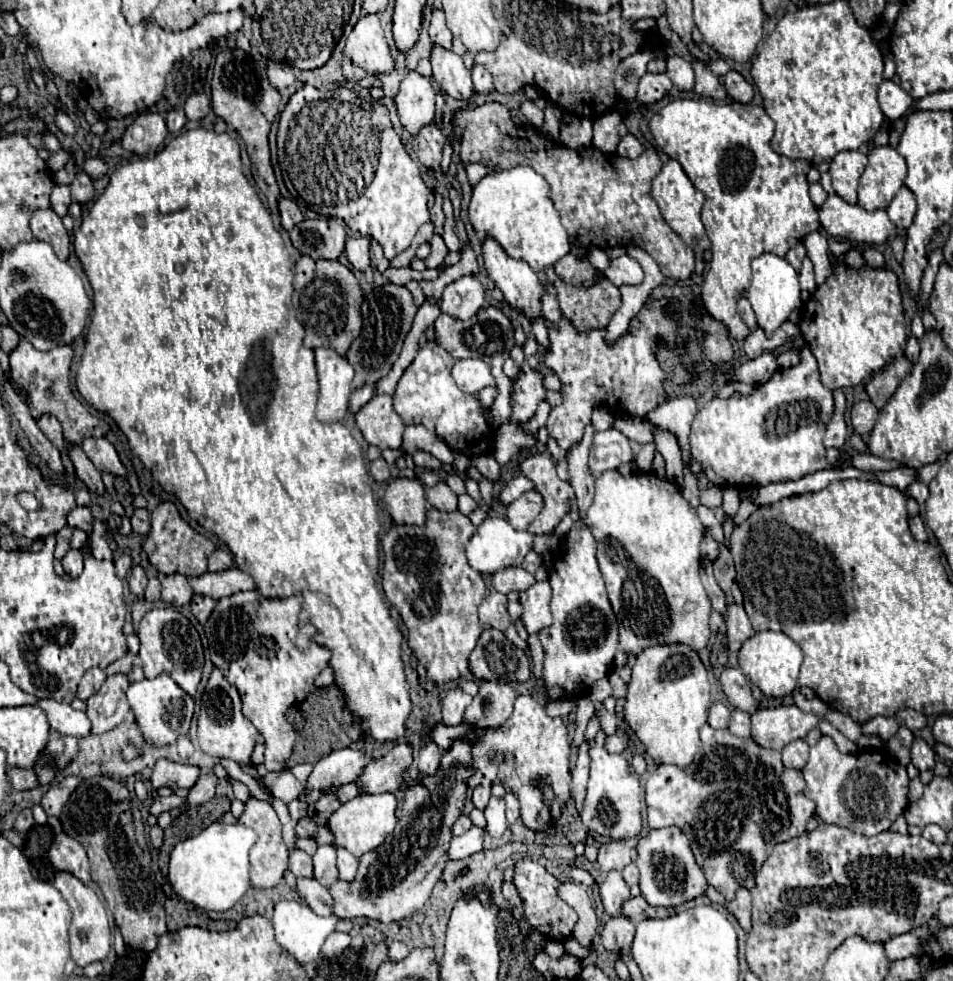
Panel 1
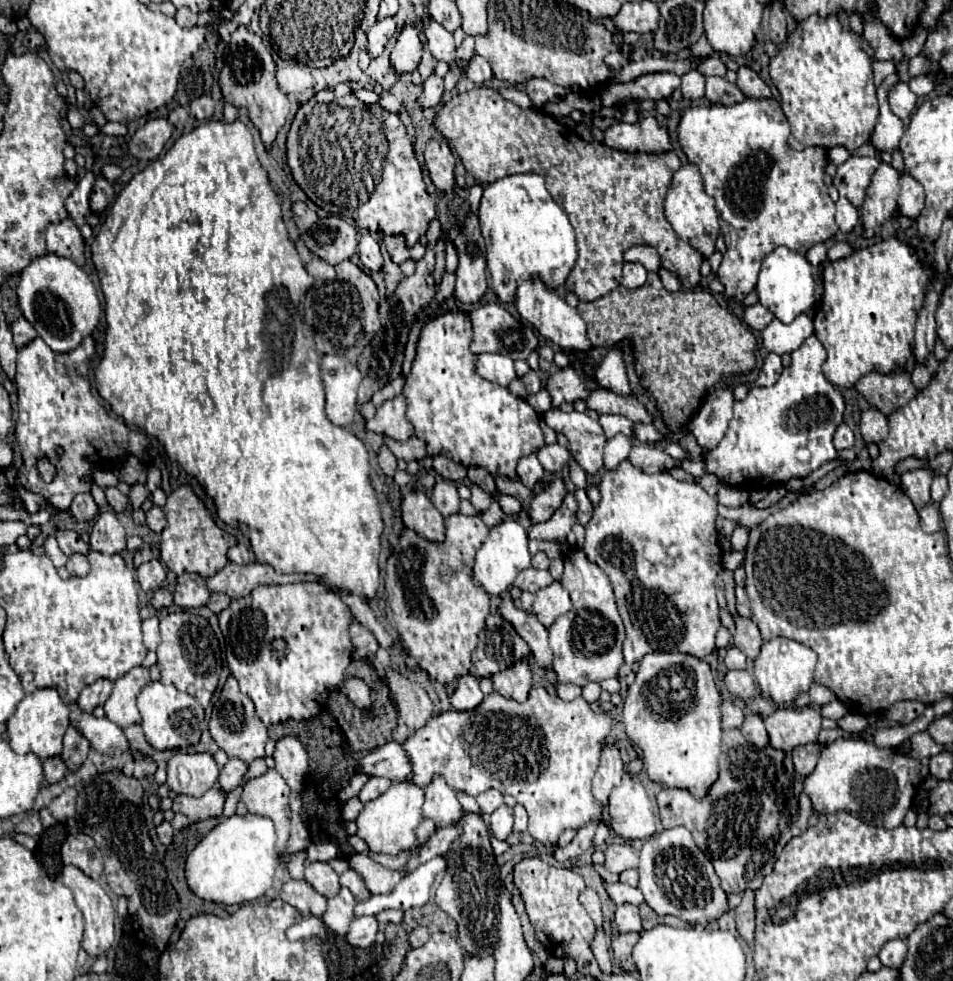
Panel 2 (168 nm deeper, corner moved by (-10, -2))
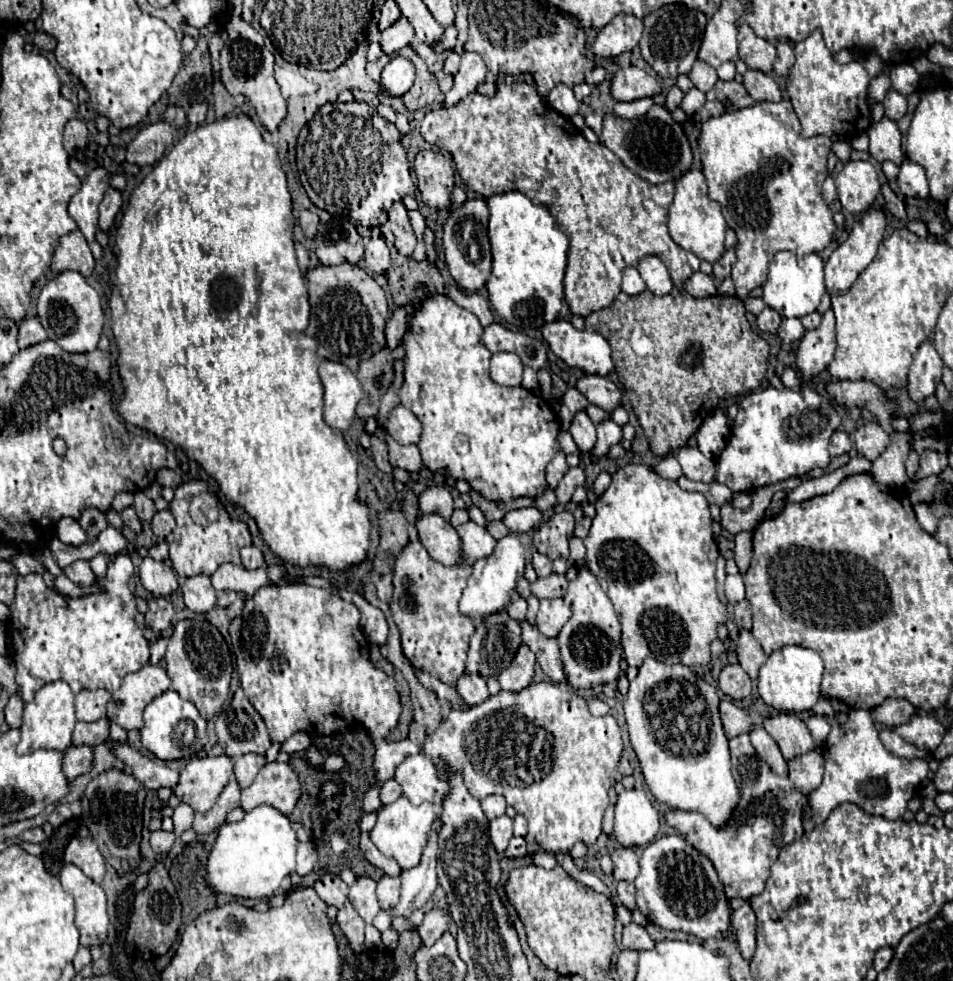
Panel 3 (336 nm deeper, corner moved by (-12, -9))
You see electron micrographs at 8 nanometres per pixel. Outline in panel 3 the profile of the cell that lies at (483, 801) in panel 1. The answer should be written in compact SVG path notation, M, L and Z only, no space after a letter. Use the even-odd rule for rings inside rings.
M488 796L482 800L482 810L488 816L488 820L494 820L506 812L506 800L504 796Z

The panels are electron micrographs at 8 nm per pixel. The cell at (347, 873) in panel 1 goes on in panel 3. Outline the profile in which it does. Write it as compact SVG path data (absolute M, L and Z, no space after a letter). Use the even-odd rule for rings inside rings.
M382 876L378 880L378 904L380 908L388 910L394 908L400 900L400 878L392 878L392 876Z

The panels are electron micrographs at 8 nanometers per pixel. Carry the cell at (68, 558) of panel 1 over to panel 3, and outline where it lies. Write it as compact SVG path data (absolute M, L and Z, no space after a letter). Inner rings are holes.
M76 560L76 562L72 562L72 564L64 570L64 574L66 574L74 584L78 584L78 586L92 586L94 580L96 580L96 576L94 576L94 572L92 572L92 568L90 568L90 560Z

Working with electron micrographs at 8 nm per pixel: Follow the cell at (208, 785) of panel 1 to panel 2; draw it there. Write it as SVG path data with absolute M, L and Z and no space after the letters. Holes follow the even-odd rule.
M230 759L230 761L222 767L220 777L218 777L220 791L224 791L224 793L232 791L232 789L242 781L242 777L244 777L244 773L246 773L246 767L248 767L248 765L246 765L244 761Z

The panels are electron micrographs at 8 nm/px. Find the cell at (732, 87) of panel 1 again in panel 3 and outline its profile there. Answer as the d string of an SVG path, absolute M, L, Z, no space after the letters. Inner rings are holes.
M746 70L744 72L744 86L748 90L748 94L756 100L768 100L768 102L780 102L782 100L782 92L776 84L776 80L760 70Z

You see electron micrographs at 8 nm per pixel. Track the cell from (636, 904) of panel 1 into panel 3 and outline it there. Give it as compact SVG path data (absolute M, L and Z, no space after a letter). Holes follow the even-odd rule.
M646 924L646 930L648 934L652 936L654 942L662 942L662 940L692 940L692 936L684 934L684 932L668 932L660 926L654 926L654 924Z

